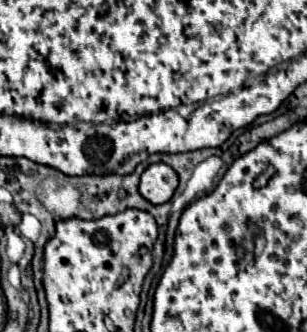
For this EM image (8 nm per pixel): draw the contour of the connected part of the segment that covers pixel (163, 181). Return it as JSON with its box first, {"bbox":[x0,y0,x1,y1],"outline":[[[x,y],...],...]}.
{"bbox":[139,163,177,205],"outline":[[[165,163],[149,165],[139,183],[139,193],[153,205],[167,203],[177,187],[177,173]]]}

